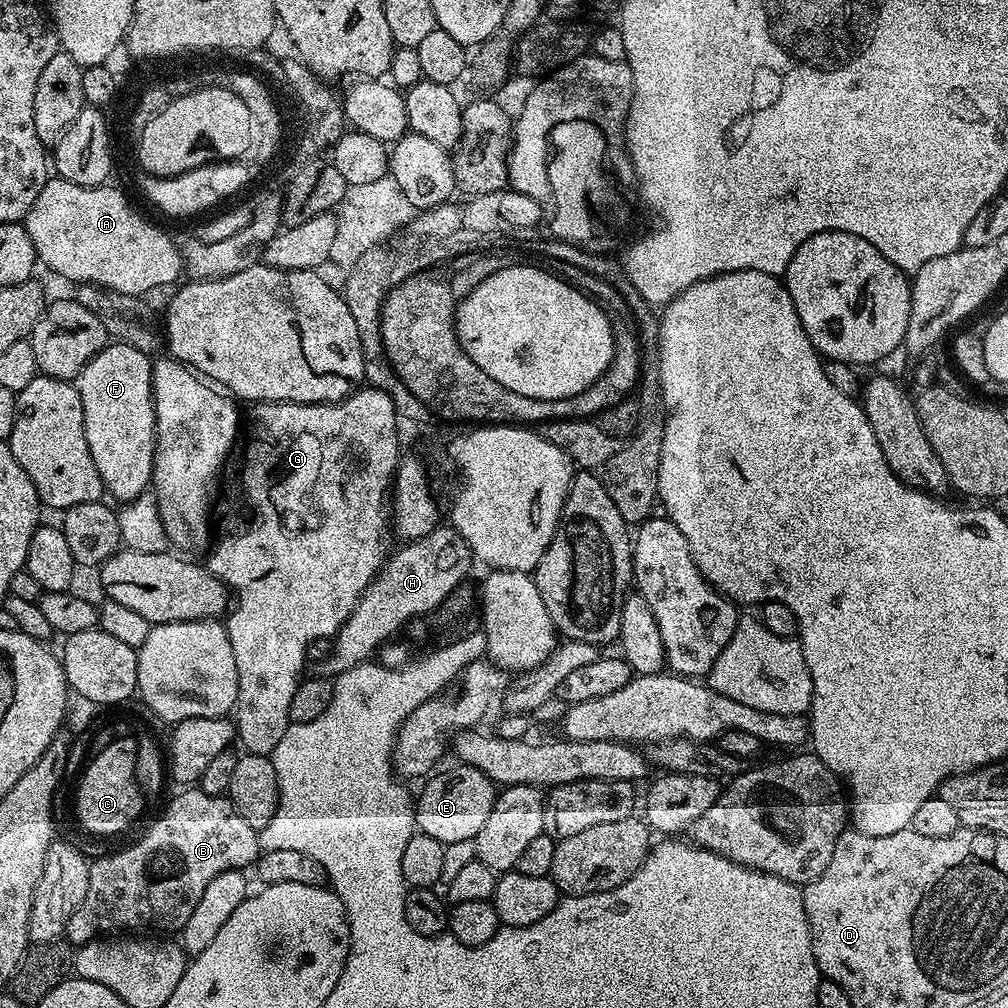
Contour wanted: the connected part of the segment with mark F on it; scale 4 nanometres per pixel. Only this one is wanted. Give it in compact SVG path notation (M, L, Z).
M121 342L109 343L107 348L94 358L84 369L81 370L78 377L78 387L80 397L82 398L82 410L84 411L84 429L86 430L86 446L90 446L90 458L94 458L94 466L104 483L104 491L110 497L113 496L116 502L127 502L141 496L152 483L152 459L156 449L156 407L152 401L152 366L154 360L151 355L142 350L136 349L130 344Z

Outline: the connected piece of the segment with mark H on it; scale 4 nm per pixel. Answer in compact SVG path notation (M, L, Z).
M438 526L430 534L417 540L407 541L391 553L384 561L380 575L369 584L360 595L350 618L342 625L334 637L336 645L324 660L323 675L335 678L354 666L365 663L368 656L380 645L391 641L392 636L403 624L411 622L415 616L427 617L435 613L440 605L465 583L468 571L474 565L474 557L466 538L451 526Z

